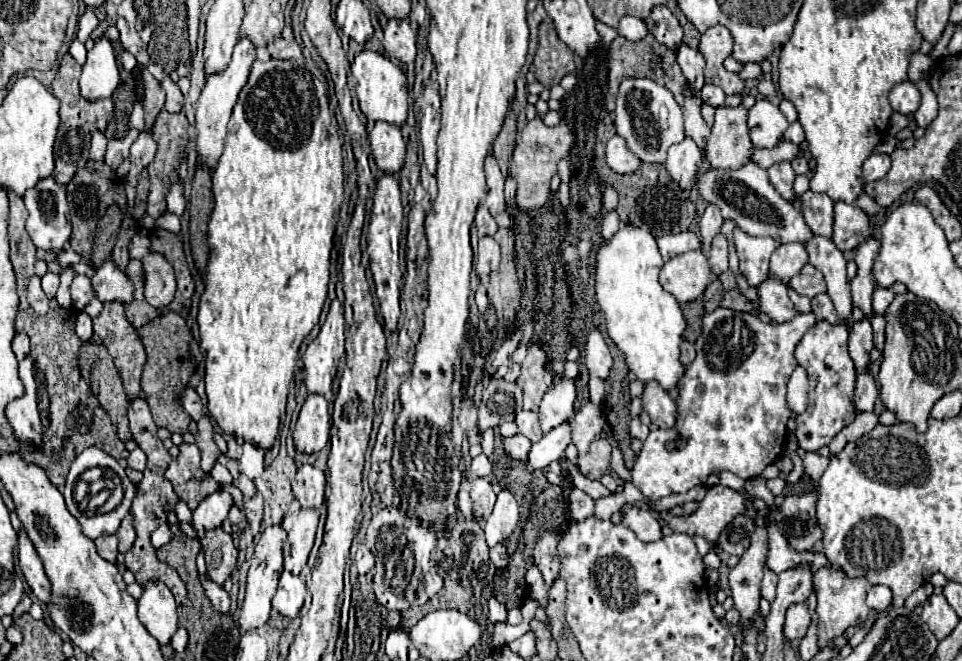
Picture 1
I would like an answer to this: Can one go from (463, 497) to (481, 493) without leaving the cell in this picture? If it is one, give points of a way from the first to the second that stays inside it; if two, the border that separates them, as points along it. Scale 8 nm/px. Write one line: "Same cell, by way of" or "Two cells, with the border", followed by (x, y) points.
Two cells, with the border (467, 487), (469, 489), (470, 496), (472, 497), (475, 506), (475, 513), (477, 515), (483, 516), (485, 519)

